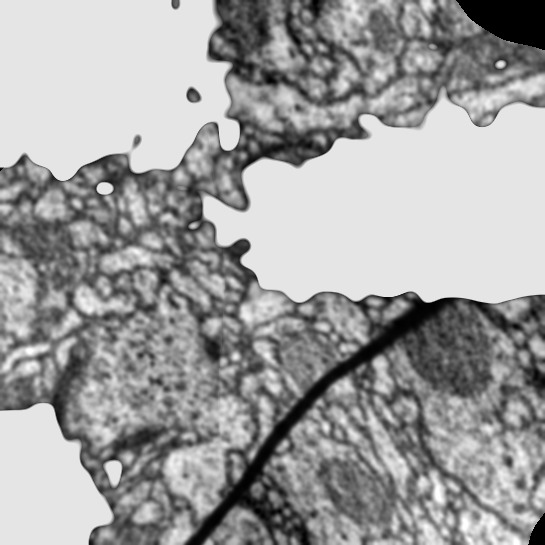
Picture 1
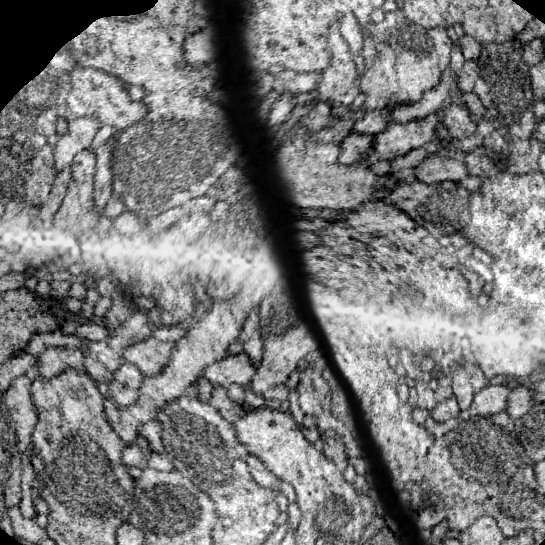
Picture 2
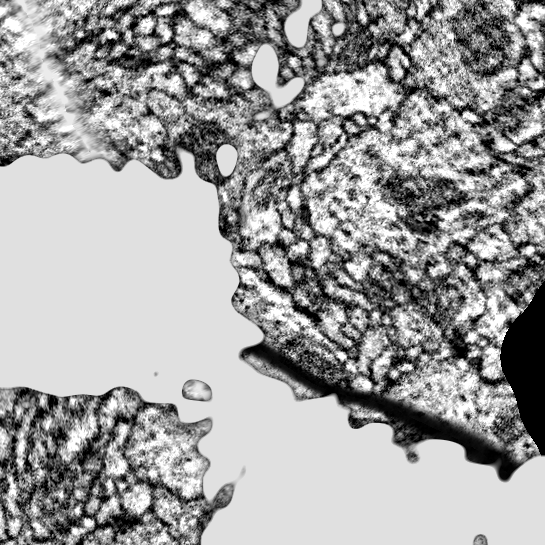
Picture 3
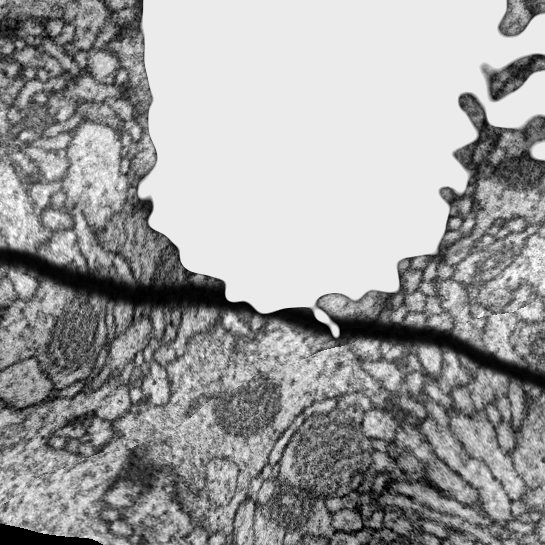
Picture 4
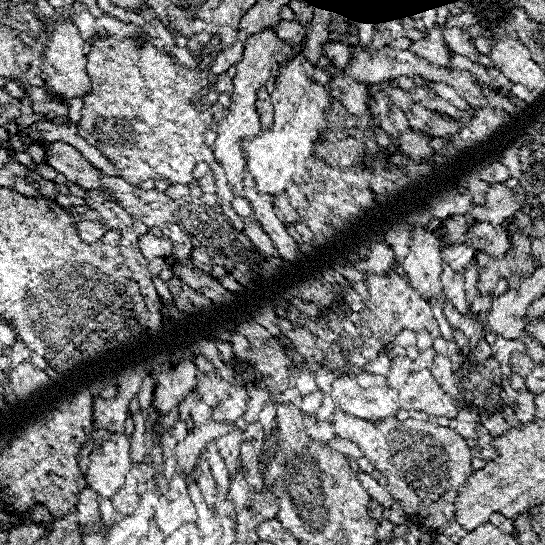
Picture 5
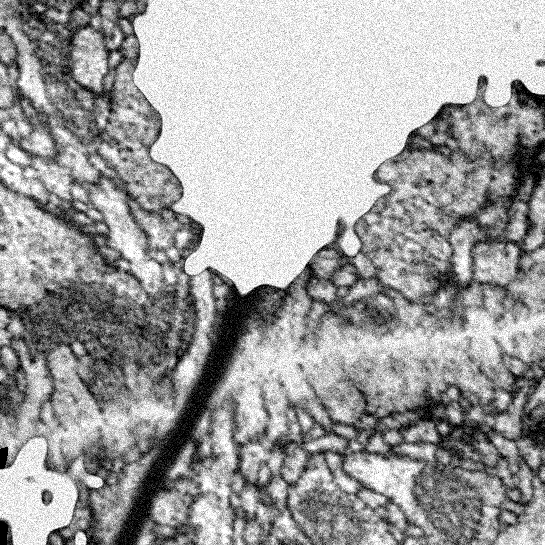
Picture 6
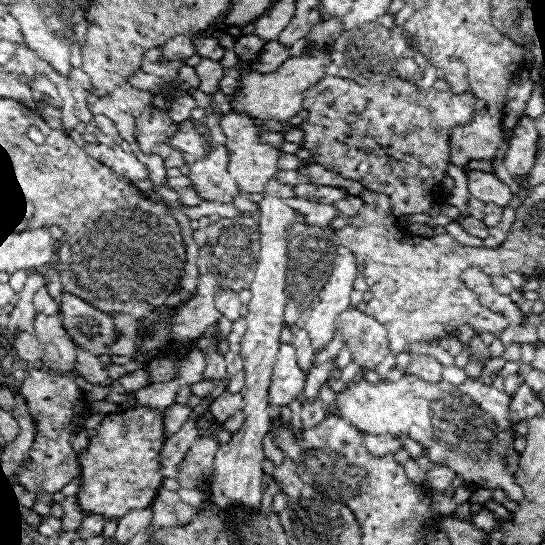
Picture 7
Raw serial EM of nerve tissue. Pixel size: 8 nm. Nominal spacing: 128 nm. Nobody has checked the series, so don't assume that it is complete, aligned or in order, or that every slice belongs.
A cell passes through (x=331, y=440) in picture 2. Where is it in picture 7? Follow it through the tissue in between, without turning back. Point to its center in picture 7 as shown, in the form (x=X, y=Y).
(x=428, y=367)

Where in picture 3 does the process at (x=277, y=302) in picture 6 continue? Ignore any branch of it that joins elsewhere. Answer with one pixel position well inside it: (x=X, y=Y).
(x=258, y=221)

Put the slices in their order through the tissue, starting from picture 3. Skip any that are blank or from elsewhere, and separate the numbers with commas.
3, 4, 1, 5, 6, 7, 2

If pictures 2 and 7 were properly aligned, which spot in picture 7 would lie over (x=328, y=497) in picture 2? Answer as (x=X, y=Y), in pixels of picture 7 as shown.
(x=436, y=408)

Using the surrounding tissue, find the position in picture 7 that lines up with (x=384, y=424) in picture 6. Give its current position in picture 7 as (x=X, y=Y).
(x=400, y=360)

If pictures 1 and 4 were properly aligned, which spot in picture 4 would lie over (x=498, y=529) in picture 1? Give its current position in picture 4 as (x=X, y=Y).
(x=99, y=471)

